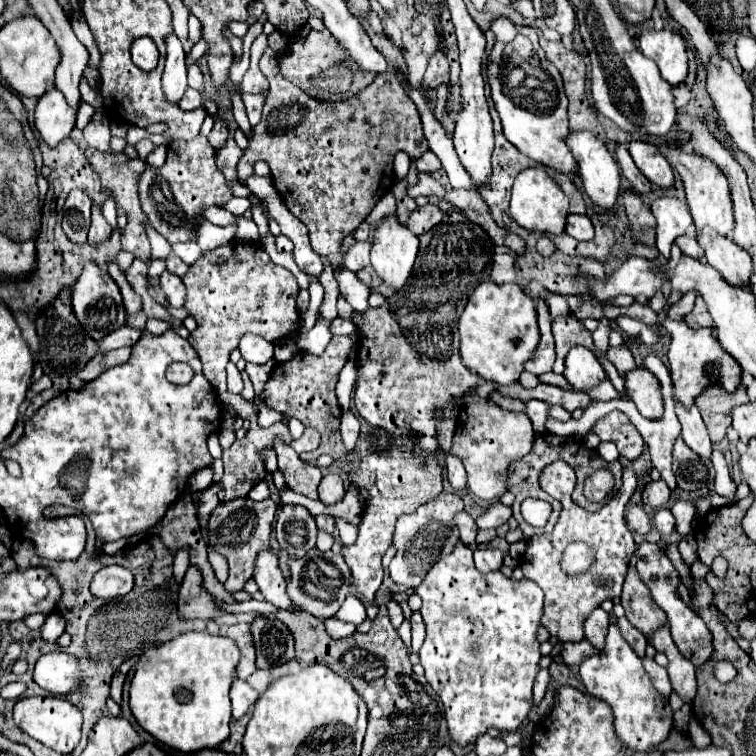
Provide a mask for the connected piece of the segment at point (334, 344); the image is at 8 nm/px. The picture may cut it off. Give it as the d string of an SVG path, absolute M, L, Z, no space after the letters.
M333 337L323 355L311 355L305 351L299 351L293 359L285 363L277 363L271 371L271 377L265 385L265 399L267 405L275 411L281 411L289 417L299 419L301 423L315 427L321 435L321 445L313 453L303 453L305 463L313 463L319 455L327 453L335 461L345 461L349 457L341 435L339 435L339 419L341 419L341 407L335 397L335 383L341 367L347 363L349 349L353 347L351 337Z

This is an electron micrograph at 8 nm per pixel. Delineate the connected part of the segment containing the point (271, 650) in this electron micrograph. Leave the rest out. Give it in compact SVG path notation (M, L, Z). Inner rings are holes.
M255 617L251 623L251 635L257 649L257 667L271 669L283 665L295 657L293 635L285 623L277 623L275 617Z

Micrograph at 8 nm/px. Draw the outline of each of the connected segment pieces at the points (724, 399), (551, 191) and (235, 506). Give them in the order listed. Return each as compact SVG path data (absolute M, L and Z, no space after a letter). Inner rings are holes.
M709 385L707 389L703 389L701 397L697 397L695 405L701 411L701 417L705 421L705 427L709 431L709 437L713 443L721 441L725 437L727 427L731 425L731 409L737 405L747 403L747 395L745 395L745 387L739 385L737 391L733 393L725 393L725 389L721 389L721 385Z
M529 167L523 169L513 183L511 193L511 217L529 231L541 231L541 233L553 233L559 235L565 229L565 219L569 215L569 197L561 191L561 187L547 175L541 167Z
M235 499L231 503L221 503L209 519L209 529L211 529L211 545L229 561L229 579L225 583L225 589L229 593L241 591L245 581L251 579L253 567L255 567L255 557L261 549L269 547L269 533L271 533L271 523L275 519L275 503L273 499L265 501L251 501L251 499Z

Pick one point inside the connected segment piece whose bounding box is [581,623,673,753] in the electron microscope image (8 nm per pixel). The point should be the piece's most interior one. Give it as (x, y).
(643, 719)

